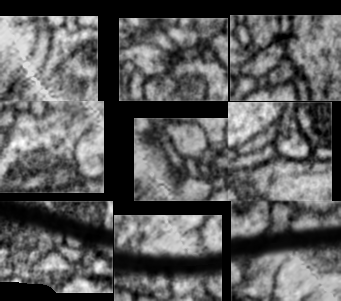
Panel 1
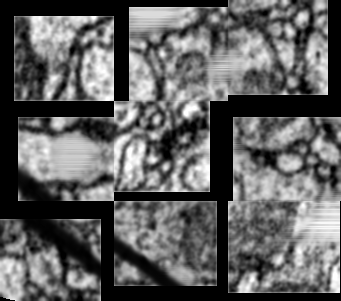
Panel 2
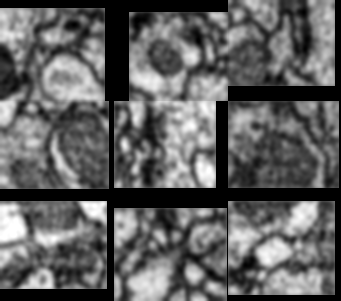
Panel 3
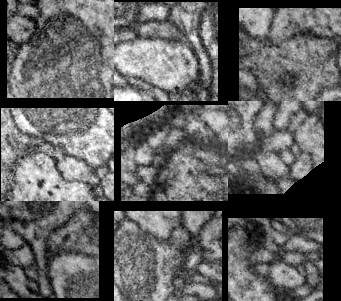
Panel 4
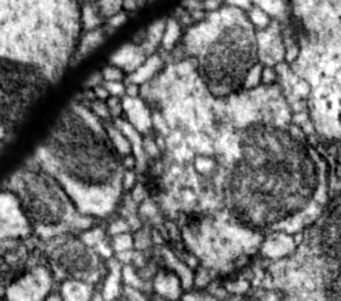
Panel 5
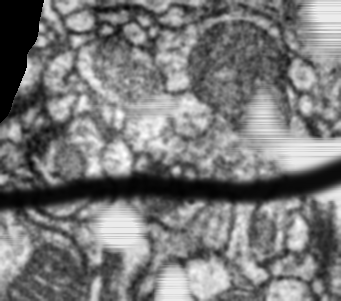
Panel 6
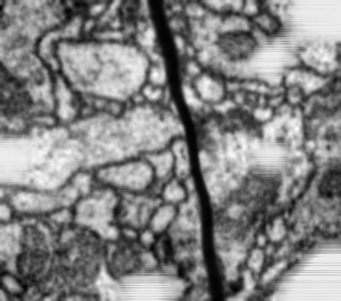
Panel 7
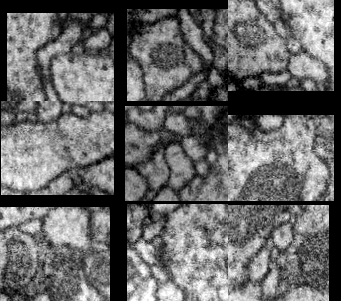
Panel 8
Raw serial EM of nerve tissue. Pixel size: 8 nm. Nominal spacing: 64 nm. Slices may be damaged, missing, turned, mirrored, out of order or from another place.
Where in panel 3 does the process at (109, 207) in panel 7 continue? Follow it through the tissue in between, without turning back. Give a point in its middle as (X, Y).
(7, 224)

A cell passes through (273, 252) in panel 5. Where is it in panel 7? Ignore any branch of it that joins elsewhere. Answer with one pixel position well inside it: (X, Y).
(276, 230)

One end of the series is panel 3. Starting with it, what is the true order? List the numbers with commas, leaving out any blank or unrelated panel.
3, 5, 4, 6, 1, 2, 8, 7

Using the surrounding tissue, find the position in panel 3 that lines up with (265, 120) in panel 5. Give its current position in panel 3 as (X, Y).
(280, 125)

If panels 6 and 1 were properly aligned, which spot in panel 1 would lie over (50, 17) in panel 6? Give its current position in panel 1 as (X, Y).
(45, 25)

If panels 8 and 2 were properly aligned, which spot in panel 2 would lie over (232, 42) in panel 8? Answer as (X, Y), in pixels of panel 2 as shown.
(241, 85)

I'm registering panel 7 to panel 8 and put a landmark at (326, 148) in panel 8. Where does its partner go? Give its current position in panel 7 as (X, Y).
(316, 139)

